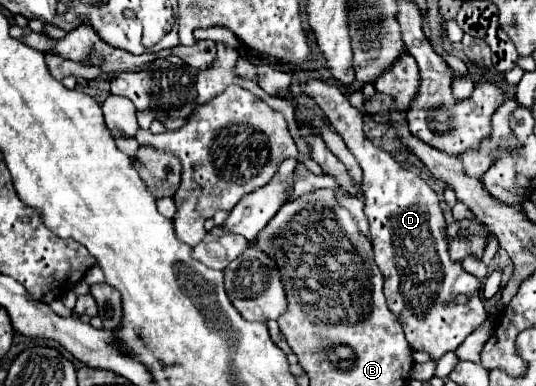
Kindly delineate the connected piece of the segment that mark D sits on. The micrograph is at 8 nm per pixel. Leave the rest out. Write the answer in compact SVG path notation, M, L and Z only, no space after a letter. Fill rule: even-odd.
M243 48L243 56L251 64L263 64L279 72L295 74L303 94L315 100L335 132L345 140L347 148L363 168L361 190L365 194L365 214L369 220L375 262L385 278L385 298L389 310L403 324L405 338L413 350L427 352L431 360L439 360L443 354L455 352L471 332L483 326L487 312L479 296L481 280L467 274L461 264L449 256L449 242L443 232L447 224L437 194L417 174L401 168L389 152L371 144L371 140L363 134L361 112L349 104L337 86L319 80L315 72L307 72L293 64L283 64L247 48ZM459 294L469 298L465 306L445 306Z

